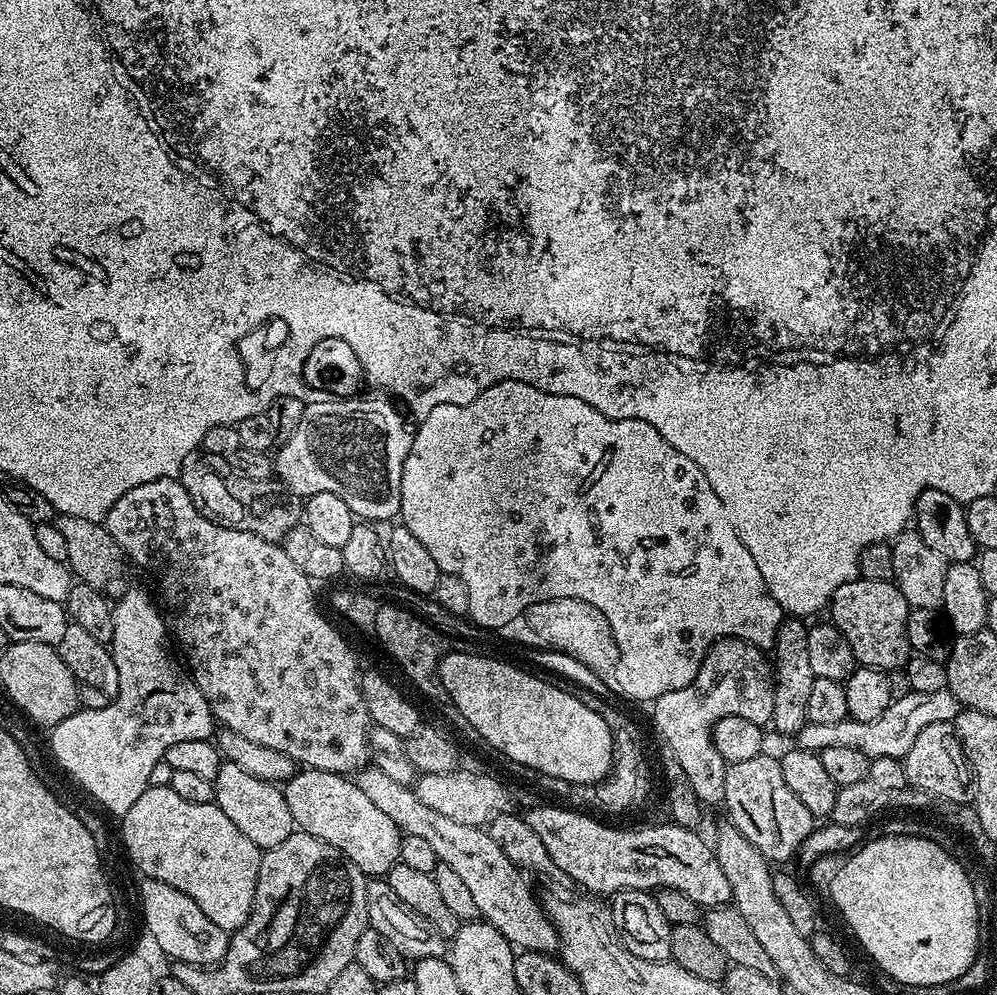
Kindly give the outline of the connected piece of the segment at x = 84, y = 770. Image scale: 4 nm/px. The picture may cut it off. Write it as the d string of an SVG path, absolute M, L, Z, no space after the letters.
M132 588L120 601L115 601L112 609L114 630L110 641L110 651L114 666L118 666L118 694L102 710L89 712L77 710L61 724L55 725L52 732L52 752L56 760L101 804L116 814L122 814L138 802L138 798L147 790L150 773L154 766L164 759L166 750L174 742L207 740L213 734L214 717L202 690L192 680L183 667L172 661L168 648L164 645L166 620L152 600L140 588Z

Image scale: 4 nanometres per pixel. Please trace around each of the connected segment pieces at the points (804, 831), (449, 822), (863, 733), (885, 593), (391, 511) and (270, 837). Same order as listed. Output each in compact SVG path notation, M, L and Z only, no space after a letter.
M761 754L747 762L728 765L724 783L723 807L728 807L727 819L770 862L788 860L804 844L812 832L814 818L782 778L782 766L774 755Z
M365 766L355 773L354 779L358 790L382 810L382 814L390 817L390 822L398 826L401 833L418 834L418 838L423 838L425 842L430 842L430 847L434 849L434 854L438 854L441 864L450 866L450 870L455 870L461 876L462 882L466 882L471 896L474 897L474 904L478 906L480 916L487 923L492 924L501 934L508 939L508 943L517 949L525 952L547 952L555 953L560 947L560 938L556 928L551 922L549 913L540 909L540 904L536 901L536 896L532 893L532 888L527 884L525 873L517 868L510 858L494 842L494 838L488 836L483 827L475 828L474 826L462 826L462 822L454 822L454 818L446 818L446 814L438 814L436 810L430 810L420 798L418 798L415 789L410 786L394 782L389 775L385 775L382 770L373 766Z
M947 688L938 690L934 694L918 694L911 690L905 691L905 696L893 699L892 705L874 722L858 722L851 718L833 725L818 726L807 723L798 734L799 747L807 748L809 752L819 754L826 746L851 746L853 750L862 750L869 761L880 756L889 756L900 760L914 746L914 738L926 730L934 722L952 722L962 711L962 705L956 700L956 695Z
M857 578L834 590L830 620L844 635L846 642L850 642L850 650L854 650L857 665L881 670L903 669L910 655L906 634L909 611L902 590L892 580L874 582Z
M318 399L322 400L316 400L313 404L305 403L298 430L294 430L294 434L290 434L290 438L283 440L275 449L274 472L279 483L299 498L314 494L338 494L338 498L350 506L353 516L368 522L391 521L400 511L402 470L410 454L413 433L404 429L399 414L384 400Z
M227 762L221 763L218 774L216 775L216 798L215 804L254 842L261 850L267 850L278 846L278 842L286 842L286 838L292 831L294 825L290 806L286 806L286 798L283 791L273 781L254 778L254 774L246 774L238 766Z

